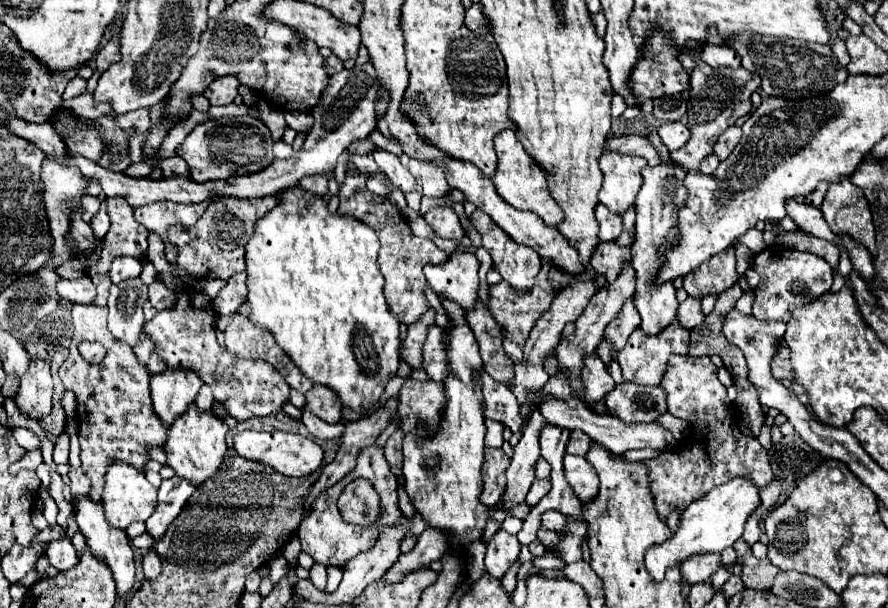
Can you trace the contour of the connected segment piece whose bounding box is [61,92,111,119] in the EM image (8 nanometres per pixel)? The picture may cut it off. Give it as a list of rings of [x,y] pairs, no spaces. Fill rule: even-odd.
[[[85,92],[77,97],[68,101],[63,101],[61,108],[71,113],[75,113],[81,117],[101,117],[105,113],[109,113],[109,103],[105,105],[95,105],[93,94]]]

